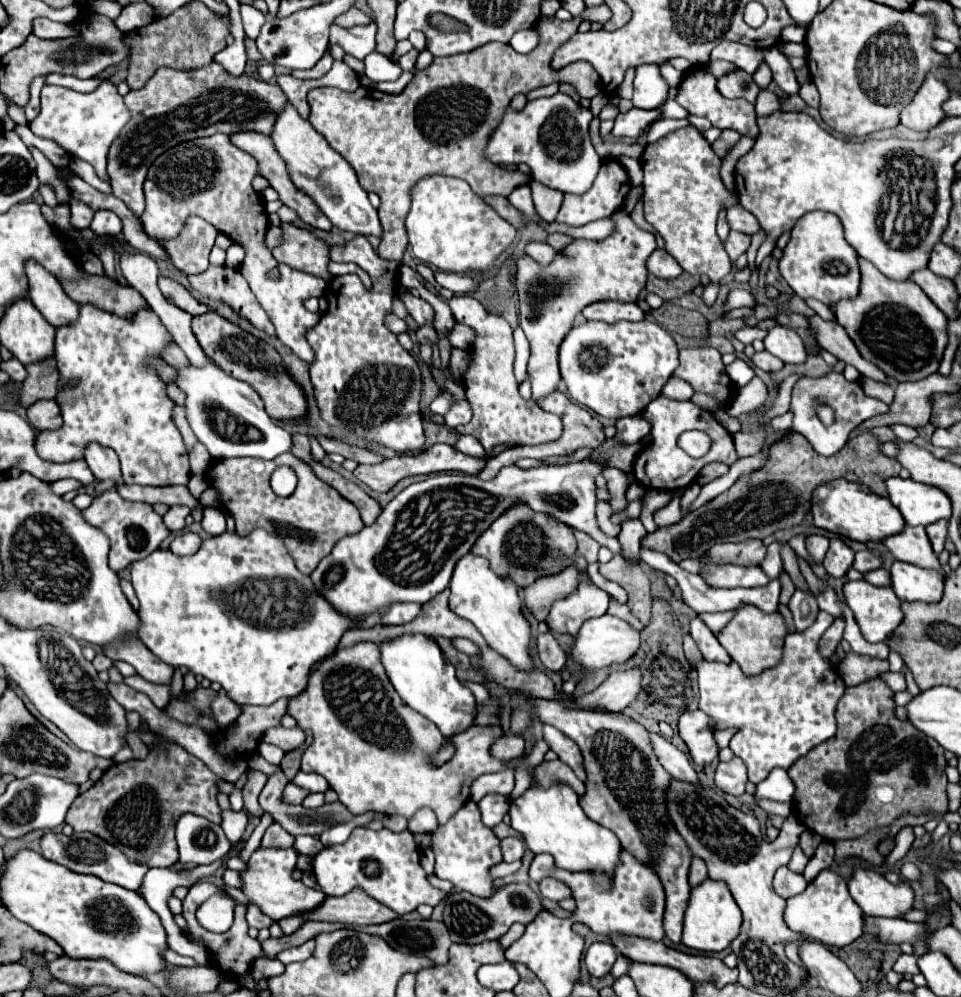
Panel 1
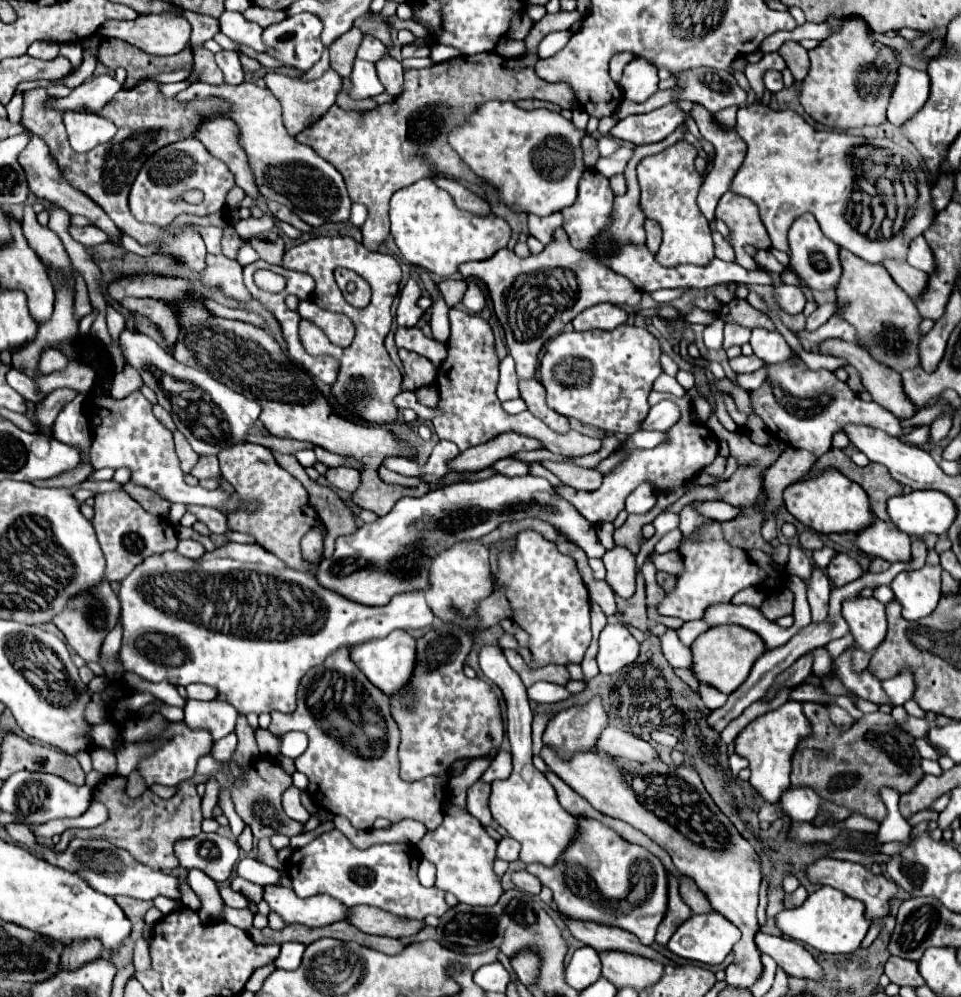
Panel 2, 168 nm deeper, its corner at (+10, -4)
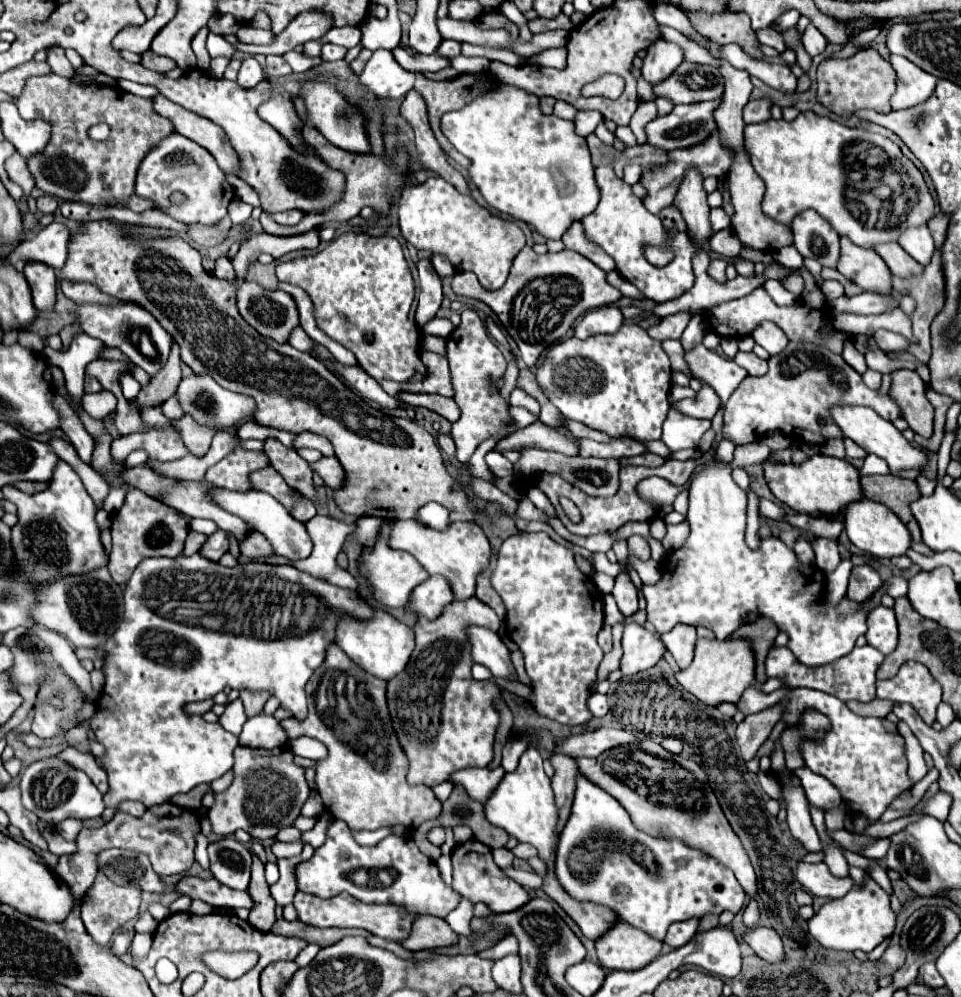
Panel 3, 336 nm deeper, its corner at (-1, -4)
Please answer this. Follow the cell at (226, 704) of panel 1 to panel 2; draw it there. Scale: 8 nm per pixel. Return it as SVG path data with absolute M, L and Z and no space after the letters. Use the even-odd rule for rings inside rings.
M189 699L185 705L185 723L191 729L211 731L215 741L233 733L237 715L239 715L237 709L223 699L215 699L215 701Z

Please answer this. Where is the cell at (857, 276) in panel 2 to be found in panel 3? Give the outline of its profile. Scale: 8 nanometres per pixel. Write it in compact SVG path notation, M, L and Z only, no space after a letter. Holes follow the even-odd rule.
M846 237L840 239L838 271L864 291L880 295L890 295L892 291L892 273L884 259L880 259L876 251L862 249Z

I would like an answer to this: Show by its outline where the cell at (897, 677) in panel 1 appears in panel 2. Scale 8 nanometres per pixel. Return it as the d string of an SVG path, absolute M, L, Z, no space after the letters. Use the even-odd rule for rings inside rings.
M907 667L901 669L897 673L897 677L891 677L891 679L883 681L883 689L893 699L893 703L897 703L897 705L903 705L903 703L911 701L913 693L915 693L913 673Z

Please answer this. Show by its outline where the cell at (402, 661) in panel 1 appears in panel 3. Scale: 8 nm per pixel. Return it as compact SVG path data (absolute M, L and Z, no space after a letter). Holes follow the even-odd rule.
M378 609L376 617L366 623L360 623L354 619L342 619L336 627L336 645L340 645L342 651L364 671L368 671L370 675L378 679L388 681L388 679L394 679L400 671L404 671L412 655L414 635L408 625L400 623L396 617L392 617L384 609Z

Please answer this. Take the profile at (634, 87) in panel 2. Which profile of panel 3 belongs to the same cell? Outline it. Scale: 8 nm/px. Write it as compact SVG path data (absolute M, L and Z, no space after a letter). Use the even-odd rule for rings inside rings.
M658 39L648 47L640 71L650 85L656 85L662 83L668 75L672 75L672 71L676 71L680 63L682 63L682 49L676 43Z

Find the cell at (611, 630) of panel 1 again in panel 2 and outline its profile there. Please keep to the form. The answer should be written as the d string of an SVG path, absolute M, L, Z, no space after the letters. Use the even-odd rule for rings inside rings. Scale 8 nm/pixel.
M607 623L599 637L599 671L613 675L639 657L639 643L623 623Z

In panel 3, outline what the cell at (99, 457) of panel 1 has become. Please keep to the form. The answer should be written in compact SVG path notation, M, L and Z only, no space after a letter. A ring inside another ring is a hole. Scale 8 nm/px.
M82 332L73 338L66 353L58 353L52 349L42 351L48 363L58 365L64 371L66 395L78 407L82 407L82 395L84 395L84 367L90 361L100 359L100 353L104 349L106 347L101 341Z

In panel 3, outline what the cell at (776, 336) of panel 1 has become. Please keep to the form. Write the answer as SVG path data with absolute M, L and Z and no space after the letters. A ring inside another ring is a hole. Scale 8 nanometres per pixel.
M770 321L760 323L760 325L754 329L752 337L754 337L754 341L756 341L758 345L762 345L770 355L778 355L778 353L784 351L784 347L788 345L788 337L784 335L784 331L782 331L778 325L770 323Z

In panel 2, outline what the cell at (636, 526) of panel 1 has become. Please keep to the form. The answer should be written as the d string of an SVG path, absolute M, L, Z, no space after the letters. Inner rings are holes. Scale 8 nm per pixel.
M617 545L617 547L613 547L611 551L607 551L603 555L603 563L605 563L605 569L607 569L605 581L613 589L613 593L623 597L623 599L633 597L633 593L635 593L635 555L629 549Z

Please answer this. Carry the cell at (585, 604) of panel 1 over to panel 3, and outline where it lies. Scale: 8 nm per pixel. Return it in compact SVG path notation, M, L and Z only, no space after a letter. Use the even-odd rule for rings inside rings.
M548 533L512 535L498 551L498 567L492 575L492 587L506 605L506 631L524 653L526 671L534 689L534 697L530 699L534 709L564 725L582 725L588 721L592 713L586 707L586 699L594 691L592 683L596 679L596 669L604 657L596 643L596 635L604 625L604 601L594 581L578 569L574 553L552 541Z

